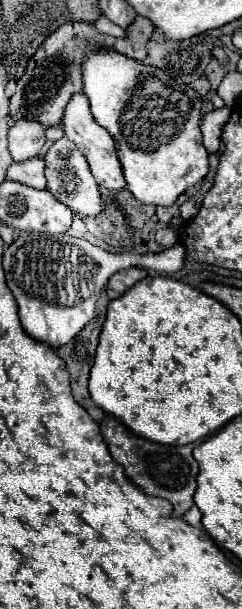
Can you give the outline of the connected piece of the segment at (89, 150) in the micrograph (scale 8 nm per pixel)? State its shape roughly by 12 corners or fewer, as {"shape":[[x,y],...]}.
{"shape":[[76,93],[64,135],[86,157],[100,187],[126,187],[110,133]]}

